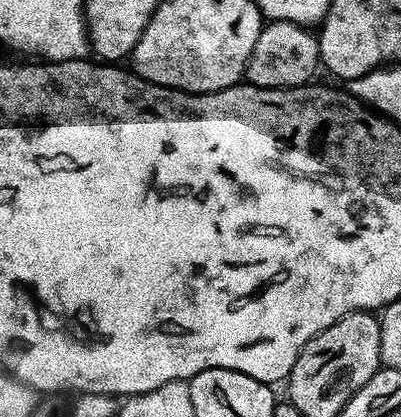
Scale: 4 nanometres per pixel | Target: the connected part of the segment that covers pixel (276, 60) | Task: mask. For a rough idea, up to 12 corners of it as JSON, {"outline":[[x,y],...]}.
{"outline":[[285,20],[265,23],[247,83],[300,88],[321,71],[320,41]]}

